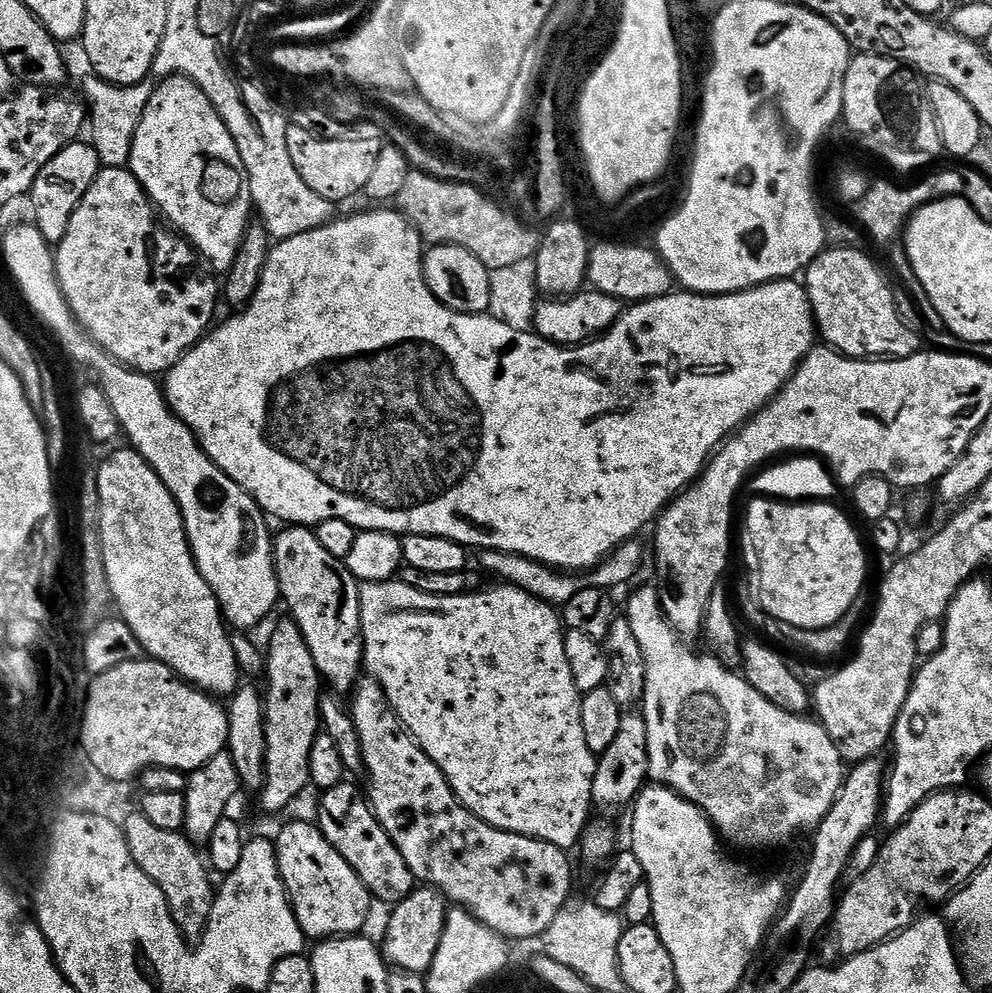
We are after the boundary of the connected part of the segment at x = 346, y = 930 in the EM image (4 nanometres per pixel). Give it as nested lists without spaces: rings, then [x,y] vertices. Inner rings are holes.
[[[296,820],[281,830],[280,837],[275,837],[274,843],[280,881],[288,891],[288,900],[298,918],[298,926],[309,941],[354,936],[365,931],[368,911],[374,907],[372,896],[350,862],[346,862],[346,858],[342,858],[330,842],[326,842],[315,823]]]

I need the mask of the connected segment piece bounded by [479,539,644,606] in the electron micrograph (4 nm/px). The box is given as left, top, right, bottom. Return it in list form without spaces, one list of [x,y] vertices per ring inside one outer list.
[[[639,539],[626,541],[622,546],[618,546],[607,560],[602,561],[598,567],[591,569],[587,574],[565,574],[563,571],[550,568],[546,564],[540,564],[537,560],[531,560],[525,556],[491,550],[479,553],[481,564],[479,567],[492,576],[501,576],[499,579],[503,583],[526,590],[531,596],[537,596],[538,599],[550,605],[563,606],[583,588],[613,590],[612,588],[620,588],[623,584],[630,583],[639,574],[640,567],[644,564],[644,548],[640,543]]]

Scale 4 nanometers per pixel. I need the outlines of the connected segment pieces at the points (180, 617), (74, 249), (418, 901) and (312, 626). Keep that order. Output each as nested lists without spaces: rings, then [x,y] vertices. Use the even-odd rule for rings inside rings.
[[[135,450],[127,451],[114,453],[96,472],[100,533],[115,611],[120,611],[117,612],[119,619],[134,630],[134,638],[138,638],[151,659],[164,664],[184,683],[199,688],[201,692],[216,698],[231,697],[241,683],[242,673],[236,664],[232,636],[226,627],[218,598],[206,578],[202,578],[192,556],[180,508],[150,465]]]
[[[101,167],[100,172],[90,186],[90,190],[86,190],[82,202],[74,210],[74,214],[70,218],[70,226],[66,230],[66,238],[62,238],[62,242],[55,249],[54,255],[56,257],[56,280],[60,284],[62,294],[70,306],[73,316],[76,317],[76,321],[81,324],[88,337],[99,348],[103,348],[119,364],[124,364],[127,368],[133,368],[135,372],[144,372],[147,376],[154,377],[166,374],[198,341],[203,340],[209,329],[213,327],[214,321],[212,319],[216,316],[216,296],[218,300],[217,277],[205,267],[196,249],[183,236],[165,227],[158,215],[156,205],[144,193],[144,188],[138,182],[138,178],[127,167]]]
[[[427,886],[417,887],[402,903],[391,909],[392,917],[384,928],[384,944],[382,940],[382,955],[393,969],[402,972],[427,973],[434,962],[434,954],[438,954],[438,942],[442,942],[442,930],[448,917],[449,905],[435,888]]]
[[[288,526],[285,532],[276,532],[272,546],[272,560],[276,563],[276,577],[280,583],[280,599],[286,605],[287,615],[302,630],[310,654],[314,654],[314,666],[320,672],[321,681],[328,684],[333,693],[351,693],[362,676],[364,662],[364,635],[360,625],[360,584],[350,574],[347,563],[330,554],[318,542],[315,531],[308,526]]]

